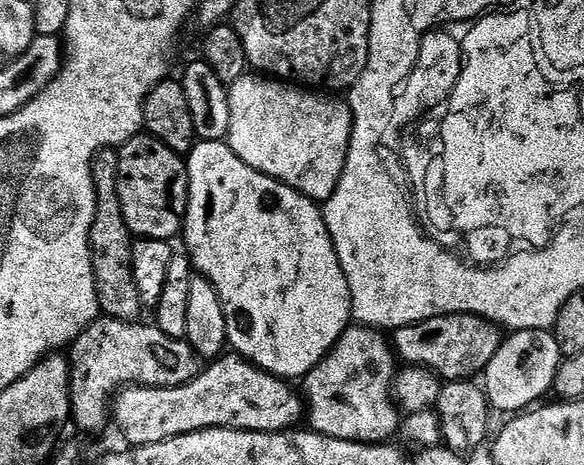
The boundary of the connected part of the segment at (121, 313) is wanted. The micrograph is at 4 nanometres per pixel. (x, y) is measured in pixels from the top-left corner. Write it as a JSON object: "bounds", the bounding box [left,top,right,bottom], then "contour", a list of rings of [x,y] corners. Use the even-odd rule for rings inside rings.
{"bounds":[88,149,142,322],"contour":[[[115,149],[100,150],[92,161],[92,179],[96,189],[96,211],[88,237],[92,257],[92,271],[96,281],[96,295],[100,309],[109,318],[123,322],[134,322],[141,317],[142,307],[138,296],[138,284],[134,284],[134,256],[132,243],[134,235],[122,216],[122,204],[118,200],[118,160]]]}

